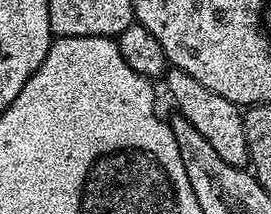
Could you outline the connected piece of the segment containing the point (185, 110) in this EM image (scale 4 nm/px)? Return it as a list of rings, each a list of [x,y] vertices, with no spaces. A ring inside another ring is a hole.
[[[170,68],[164,74],[164,81],[170,99],[177,104],[176,112],[183,119],[187,119],[187,123],[191,123],[191,127],[195,127],[195,131],[199,131],[199,135],[203,135],[203,139],[207,139],[207,143],[211,143],[211,147],[217,152],[219,159],[223,159],[223,163],[248,166],[247,131],[243,131],[245,118],[239,106],[223,99],[223,95],[215,95],[215,91],[203,87],[203,83],[191,79],[191,75],[187,75],[187,71],[182,69]]]

